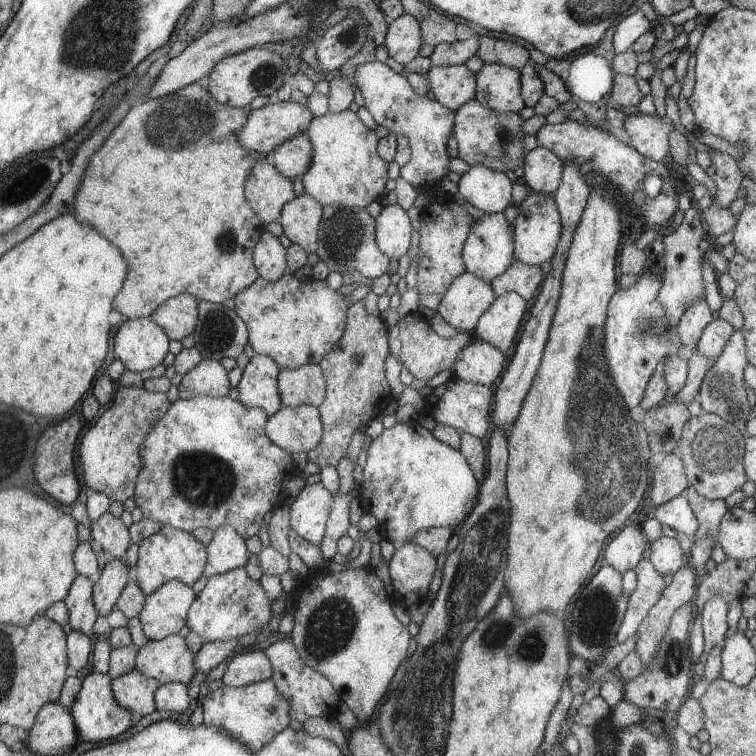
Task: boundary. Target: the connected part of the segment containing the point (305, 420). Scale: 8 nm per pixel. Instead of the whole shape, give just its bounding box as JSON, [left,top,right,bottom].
[268,405,323,452]

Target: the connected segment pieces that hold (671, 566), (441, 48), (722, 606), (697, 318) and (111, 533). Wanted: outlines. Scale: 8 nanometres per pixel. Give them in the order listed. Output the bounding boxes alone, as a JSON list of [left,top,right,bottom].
[[649,537,687,576],[430,37,479,66],[699,594,731,664],[676,298,714,350],[91,512,130,560]]

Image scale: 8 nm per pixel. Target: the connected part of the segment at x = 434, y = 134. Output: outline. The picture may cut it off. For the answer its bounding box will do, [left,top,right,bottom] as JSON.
[355,61,455,192]

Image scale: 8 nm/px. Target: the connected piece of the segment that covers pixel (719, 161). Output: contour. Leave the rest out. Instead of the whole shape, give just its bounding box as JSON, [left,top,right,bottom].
[709,149,743,208]

